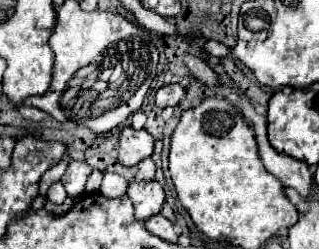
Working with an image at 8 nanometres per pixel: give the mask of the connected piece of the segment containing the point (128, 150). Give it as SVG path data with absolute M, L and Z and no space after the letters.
M131 126L121 130L119 162L123 166L137 166L151 154L153 154L153 136L149 136L147 130L133 130Z

